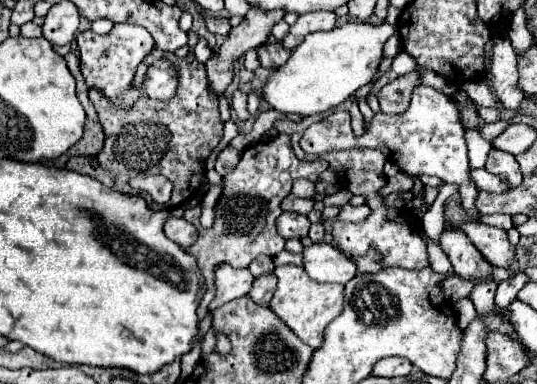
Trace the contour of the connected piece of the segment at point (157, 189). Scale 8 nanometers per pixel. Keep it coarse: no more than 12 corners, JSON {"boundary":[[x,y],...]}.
{"boundary":[[136,176],[134,190],[148,192],[154,202],[168,202],[172,184],[164,176]]}

